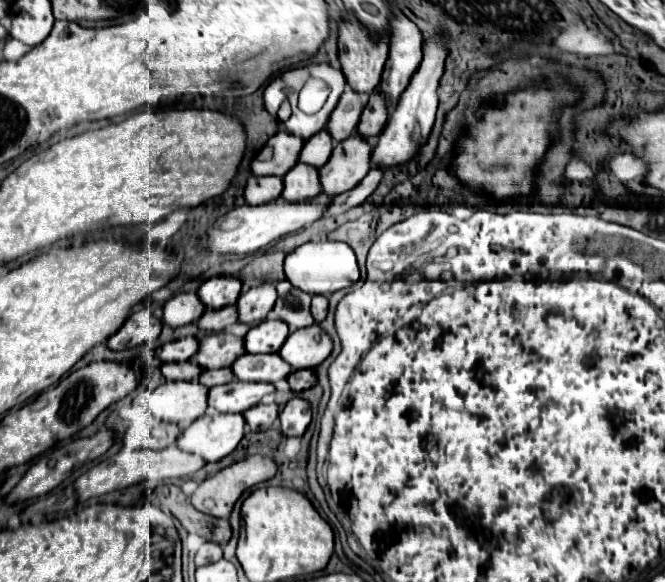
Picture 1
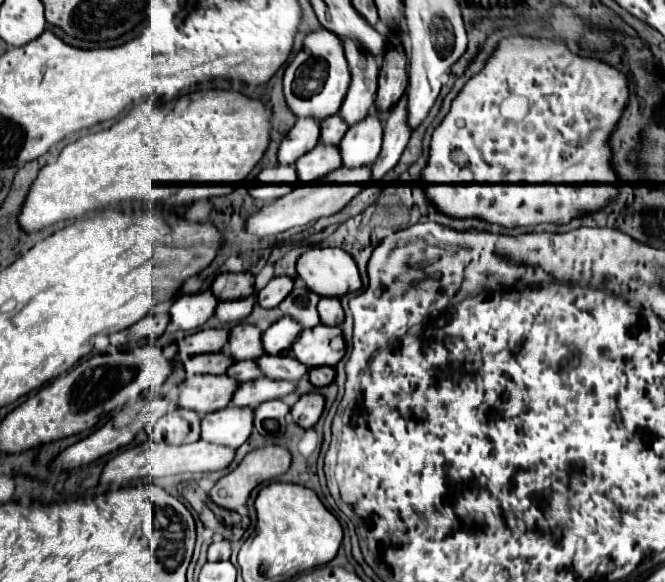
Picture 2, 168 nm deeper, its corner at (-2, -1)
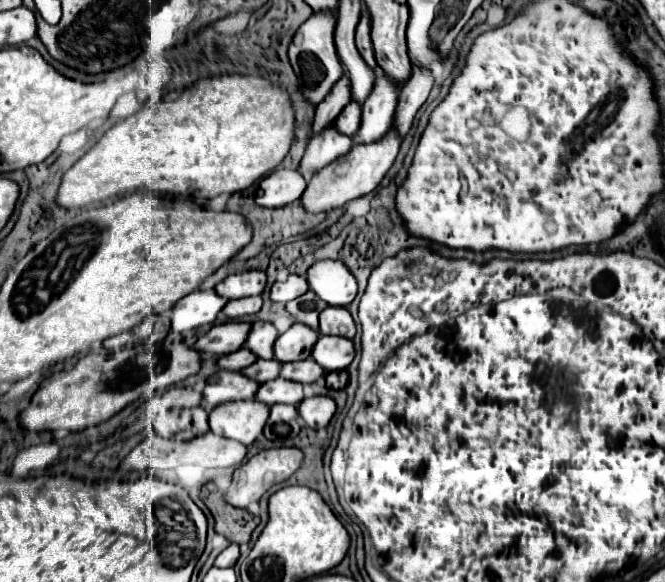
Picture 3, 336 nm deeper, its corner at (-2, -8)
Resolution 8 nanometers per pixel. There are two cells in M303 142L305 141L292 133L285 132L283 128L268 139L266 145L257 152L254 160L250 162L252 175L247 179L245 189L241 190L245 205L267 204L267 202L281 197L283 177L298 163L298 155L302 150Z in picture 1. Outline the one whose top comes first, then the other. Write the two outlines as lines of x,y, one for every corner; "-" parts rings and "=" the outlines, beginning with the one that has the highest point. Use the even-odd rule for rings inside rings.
281,128
278,133
268,139
266,145
250,162
251,174
284,177
298,163
303,142
305,141
298,136
285,132
=
251,175
247,180
245,189
241,190
245,205
267,204
281,197
283,177

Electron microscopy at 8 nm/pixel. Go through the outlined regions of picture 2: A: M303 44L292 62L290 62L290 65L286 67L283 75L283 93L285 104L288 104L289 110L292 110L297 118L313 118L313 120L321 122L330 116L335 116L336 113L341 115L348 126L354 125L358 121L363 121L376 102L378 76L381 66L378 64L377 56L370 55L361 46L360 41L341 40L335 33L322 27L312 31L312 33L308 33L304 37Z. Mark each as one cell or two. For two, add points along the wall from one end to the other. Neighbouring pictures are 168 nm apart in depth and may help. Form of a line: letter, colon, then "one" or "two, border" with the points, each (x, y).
A: two, border (343, 40), (343, 53), (350, 79), (339, 106), (339, 112)

